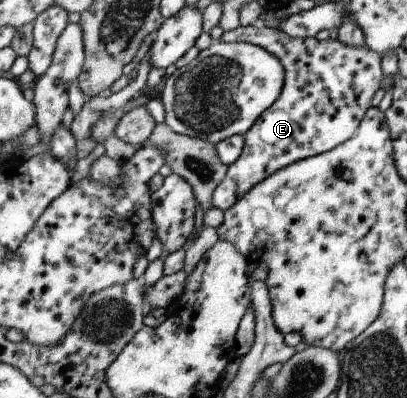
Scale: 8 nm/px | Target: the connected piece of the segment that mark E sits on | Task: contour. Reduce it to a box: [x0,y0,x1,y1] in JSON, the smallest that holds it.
[212,24,388,211]

